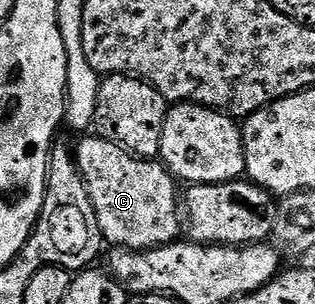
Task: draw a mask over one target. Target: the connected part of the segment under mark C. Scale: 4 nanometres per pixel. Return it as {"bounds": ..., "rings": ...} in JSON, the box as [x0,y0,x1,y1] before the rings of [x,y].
{"bounds":[73,135,184,251],"rings":[[[97,135],[81,139],[78,149],[76,145],[73,150],[74,160],[88,187],[103,242],[110,247],[137,251],[171,245],[179,240],[181,233],[178,232],[184,229],[180,216],[180,185],[161,160],[139,157],[115,141]]]}

